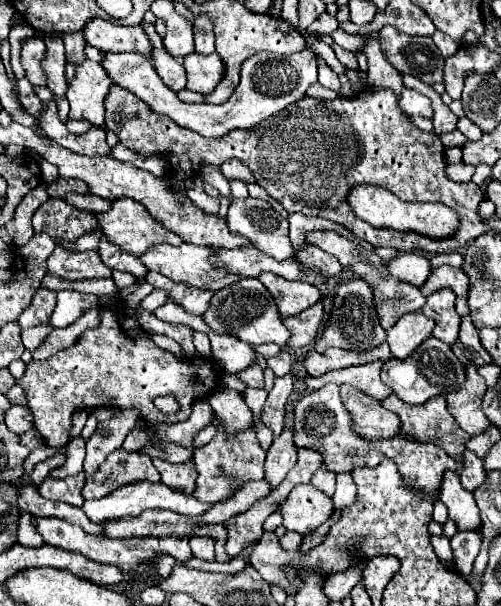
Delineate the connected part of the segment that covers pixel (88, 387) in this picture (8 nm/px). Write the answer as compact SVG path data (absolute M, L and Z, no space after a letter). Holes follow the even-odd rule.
M101 309L101 325L97 329L85 331L71 347L61 349L53 357L45 361L31 361L27 363L27 369L17 383L25 389L27 395L27 405L35 417L35 429L45 437L49 447L63 447L69 441L69 429L71 429L71 415L77 409L97 409L97 407L111 407L111 409L125 409L125 407L137 407L141 411L141 419L147 425L157 425L157 423L179 423L189 419L191 405L199 399L207 399L217 391L219 385L215 381L219 379L219 367L209 361L209 359L177 359L171 353L159 349L147 333L143 333L139 339L131 339L125 335L121 329L119 315L111 309ZM159 395L173 395L179 403L177 413L161 413L155 405L153 399Z

